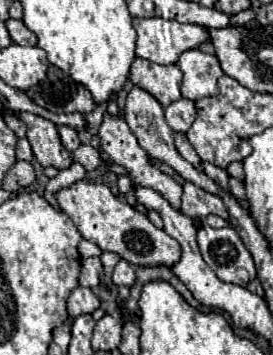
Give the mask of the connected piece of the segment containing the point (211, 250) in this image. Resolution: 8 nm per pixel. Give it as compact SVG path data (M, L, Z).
M202 224L198 230L198 246L204 262L222 282L246 284L238 276L238 270L246 270L250 280L256 276L254 260L232 226L216 230Z

